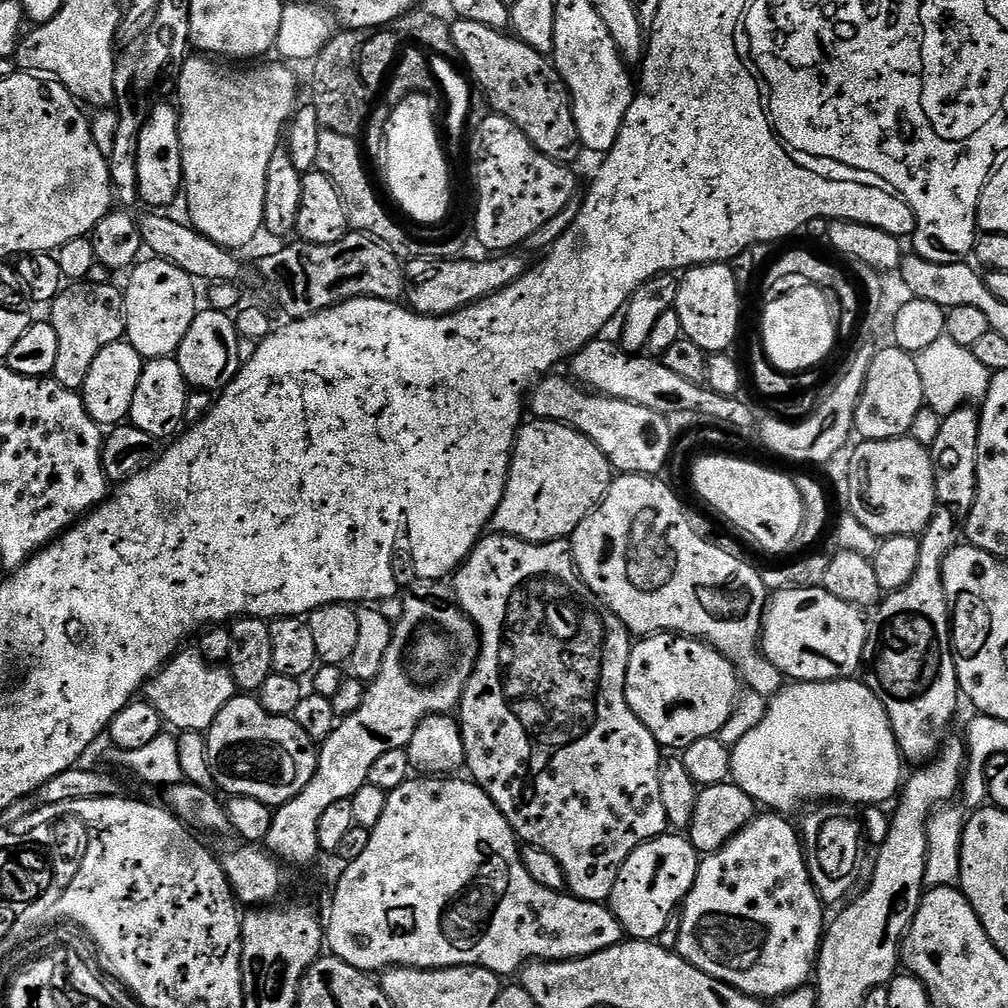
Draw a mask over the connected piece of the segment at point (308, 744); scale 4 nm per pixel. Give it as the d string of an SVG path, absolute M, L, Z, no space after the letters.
M238 694L222 706L208 727L206 743L215 787L229 797L258 798L263 804L279 806L298 795L316 769L318 748L306 730L293 717L266 714L252 694Z

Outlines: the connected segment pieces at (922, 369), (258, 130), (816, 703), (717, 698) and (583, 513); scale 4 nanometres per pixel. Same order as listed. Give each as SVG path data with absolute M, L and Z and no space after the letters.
M942 335L938 342L926 346L924 352L915 353L915 357L918 378L922 378L924 403L939 416L949 416L954 414L954 410L983 401L988 384L992 381L992 373L986 370L986 366L982 366L982 362L978 362L978 358L974 358L971 348L958 346L954 338Z
M193 58L185 59L184 64L180 67L180 71L178 73L178 79L175 81L176 84L176 100L175 103L178 105L178 111L180 113L180 153L182 154L182 174L184 175L184 183L182 185L182 196L183 199L188 199L188 216L187 219L190 221L192 227L197 228L201 234L203 234L206 238L210 238L213 240L218 246L222 246L223 248L229 250L237 250L236 248L244 248L248 243L251 242L252 239L255 238L256 235L261 235L262 229L264 227L264 207L266 206L266 166L270 166L270 158L274 154L274 150L281 143L282 137L286 132L286 125L291 121L294 115L294 109L297 107L298 101L296 101L296 76L291 72L289 65L284 62L279 62L280 64L264 64L261 68L252 68L256 66L248 66L245 72L223 72L222 69L219 68L219 63L213 62L208 58L196 58L200 60L192 60Z
M860 678L827 680L821 684L789 683L780 689L778 695L769 699L766 718L762 718L762 722L758 722L758 726L754 726L754 730L750 730L750 734L746 734L746 738L742 738L742 742L738 742L730 751L732 753L731 779L742 790L746 790L746 794L750 794L750 798L755 800L757 805L764 807L765 804L768 807L765 809L771 810L776 814L792 814L788 812L792 812L795 808L800 808L808 802L810 802L809 804L815 802L839 802L845 806L853 806L852 804L860 804L859 806L884 806L887 805L888 799L891 801L901 791L902 781L906 776L906 771L904 772L906 764L901 757L898 742L894 738L894 730L890 726L890 718L882 706L882 702L878 702L876 695L865 686L863 679Z
M657 632L633 643L626 670L626 702L661 749L683 750L698 738L719 737L741 691L739 672L704 640Z
M529 419L521 423L516 442L512 445L506 490L502 494L498 510L492 516L491 527L501 536L517 536L532 544L545 544L551 540L571 537L572 531L592 513L592 509L607 494L608 485L613 479L614 469L602 450L598 450L598 446L594 446L594 442L577 428L553 420Z

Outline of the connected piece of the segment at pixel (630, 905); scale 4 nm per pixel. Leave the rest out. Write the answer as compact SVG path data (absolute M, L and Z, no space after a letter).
M684 834L656 836L626 858L614 882L610 907L631 939L659 941L670 914L678 911L694 886L700 861L696 848Z

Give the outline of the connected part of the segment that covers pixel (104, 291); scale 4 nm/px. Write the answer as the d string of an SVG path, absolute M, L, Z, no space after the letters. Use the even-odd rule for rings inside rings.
M72 282L67 285L63 290L52 299L50 305L50 311L52 311L52 316L50 315L50 323L54 326L54 334L58 337L58 358L54 361L54 370L51 374L51 379L59 382L66 390L71 392L80 392L84 387L86 382L86 374L90 374L90 366L94 362L94 358L98 358L98 354L102 354L102 350L106 350L106 346L111 344L121 343L125 339L124 334L124 294L119 287L115 288L115 283L109 282L106 284L89 284L87 282Z

